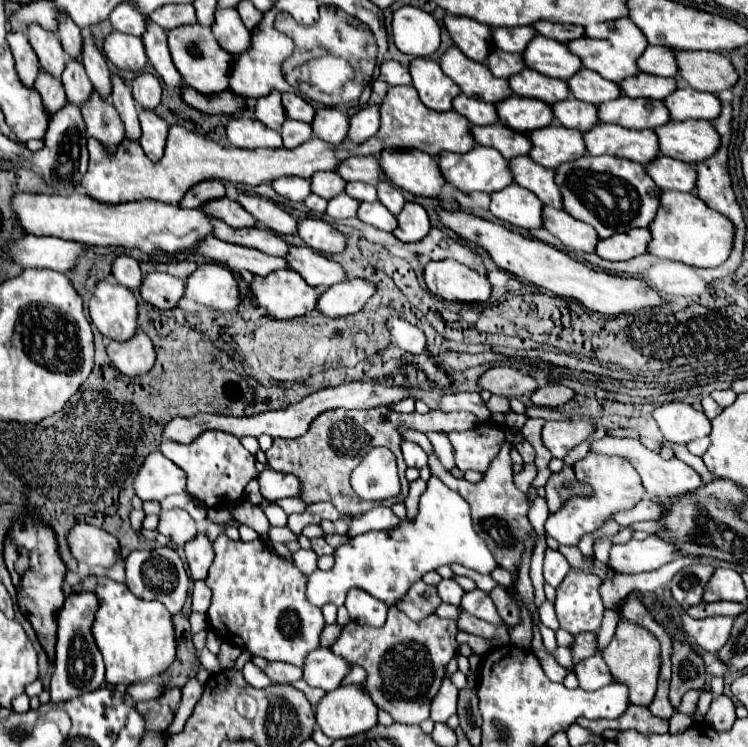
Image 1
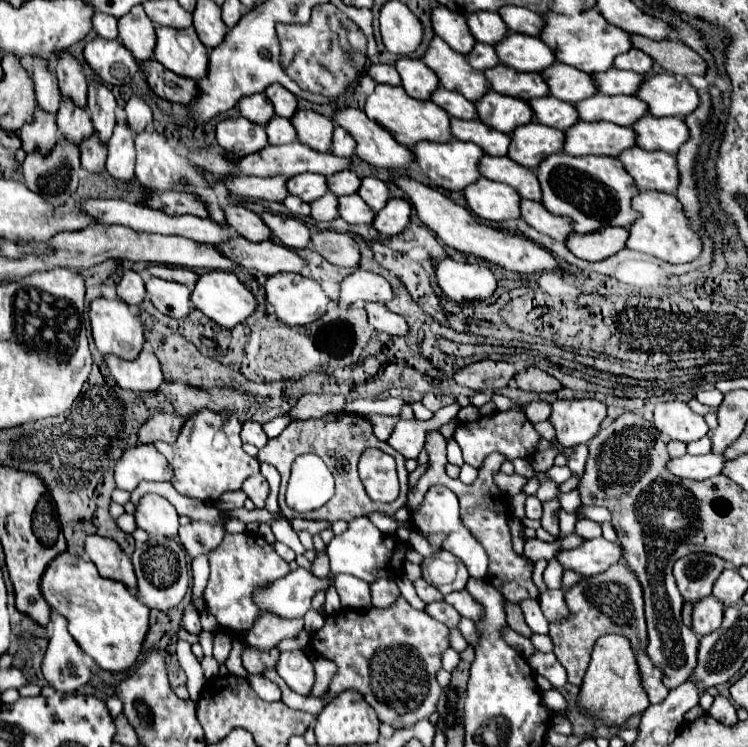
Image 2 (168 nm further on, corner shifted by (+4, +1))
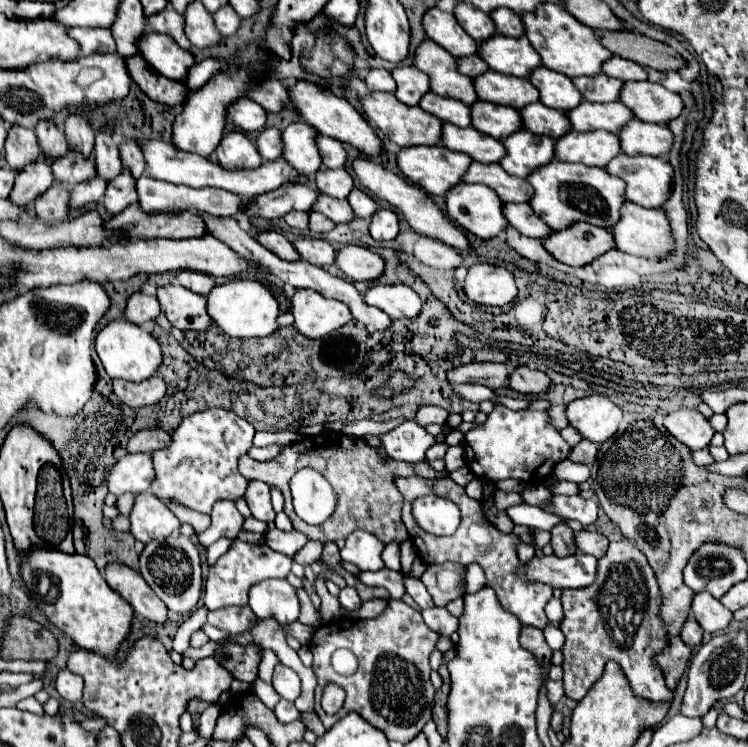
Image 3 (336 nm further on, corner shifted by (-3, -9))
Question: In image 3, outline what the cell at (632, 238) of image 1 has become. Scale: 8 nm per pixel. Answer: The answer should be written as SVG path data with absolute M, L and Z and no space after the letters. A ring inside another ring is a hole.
M574 224L562 232L554 232L544 240L550 254L568 266L586 266L598 256L616 248L614 236L592 224Z

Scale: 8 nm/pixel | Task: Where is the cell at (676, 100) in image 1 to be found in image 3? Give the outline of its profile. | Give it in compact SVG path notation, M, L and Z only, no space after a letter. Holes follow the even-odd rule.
M626 82L620 94L624 102L638 120L668 124L678 118L684 110L684 102L676 92L666 90L662 84L654 82Z

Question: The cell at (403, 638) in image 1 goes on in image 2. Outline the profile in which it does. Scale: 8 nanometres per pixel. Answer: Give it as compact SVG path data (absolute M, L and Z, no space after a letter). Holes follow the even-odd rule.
M399 596L387 608L371 608L365 612L355 610L339 610L335 614L327 614L325 630L317 630L311 634L311 650L331 662L337 664L337 674L333 676L327 694L323 694L323 702L333 700L337 694L345 690L355 690L363 694L367 704L373 706L379 720L391 724L395 730L411 728L415 722L429 718L435 712L437 700L441 696L441 686L435 680L437 670L441 668L441 654L449 648L449 628L429 618L423 610L415 610L409 602Z

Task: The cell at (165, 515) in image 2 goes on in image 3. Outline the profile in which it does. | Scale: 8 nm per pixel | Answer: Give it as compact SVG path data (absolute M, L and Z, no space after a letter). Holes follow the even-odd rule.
M138 494L136 504L130 514L132 528L136 540L148 544L152 540L164 540L174 530L180 528L178 518L168 510L168 506L156 498L154 494Z

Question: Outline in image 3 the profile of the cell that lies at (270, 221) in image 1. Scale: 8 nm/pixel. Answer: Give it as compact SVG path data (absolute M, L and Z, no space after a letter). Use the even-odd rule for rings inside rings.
M298 238L294 242L294 248L302 260L314 266L334 264L334 258L336 258L334 246L328 240L320 240L320 238Z

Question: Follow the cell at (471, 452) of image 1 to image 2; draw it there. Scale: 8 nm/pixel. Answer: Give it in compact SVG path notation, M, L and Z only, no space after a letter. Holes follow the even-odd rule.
M517 406L511 408L507 412L495 412L491 416L481 416L475 422L461 422L453 434L453 440L461 446L463 450L463 460L467 464L471 464L473 468L481 468L483 460L491 454L491 452L499 452L503 454L507 460L515 460L515 458L529 458L539 442L541 442L541 434L533 428L533 424L527 420L525 416L525 406Z

